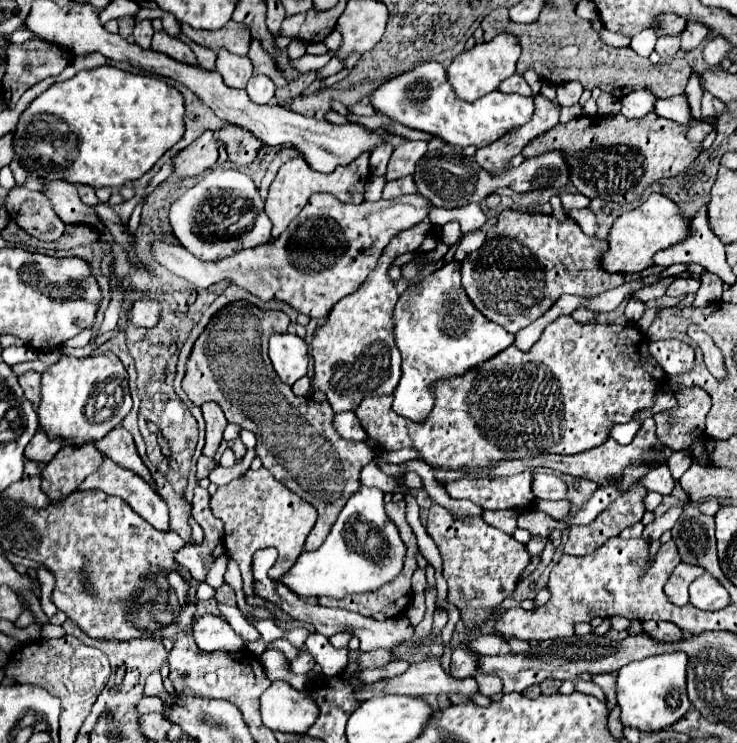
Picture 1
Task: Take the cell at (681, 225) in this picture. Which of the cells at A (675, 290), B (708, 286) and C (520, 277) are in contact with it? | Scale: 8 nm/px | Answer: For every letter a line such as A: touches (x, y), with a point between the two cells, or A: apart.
A: apart
B: apart
C: touches (602, 265)

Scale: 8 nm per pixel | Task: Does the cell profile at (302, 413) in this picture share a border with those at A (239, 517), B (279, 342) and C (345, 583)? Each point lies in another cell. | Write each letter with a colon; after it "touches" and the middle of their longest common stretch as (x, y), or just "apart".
A: touches (300, 497)
B: touches (271, 361)
C: touches (334, 522)

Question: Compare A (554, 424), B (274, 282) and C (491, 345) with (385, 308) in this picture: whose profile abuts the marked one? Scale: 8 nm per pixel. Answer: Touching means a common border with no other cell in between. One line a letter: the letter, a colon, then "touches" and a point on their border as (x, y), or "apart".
A: touches (372, 396)
B: touches (372, 270)
C: touches (396, 344)

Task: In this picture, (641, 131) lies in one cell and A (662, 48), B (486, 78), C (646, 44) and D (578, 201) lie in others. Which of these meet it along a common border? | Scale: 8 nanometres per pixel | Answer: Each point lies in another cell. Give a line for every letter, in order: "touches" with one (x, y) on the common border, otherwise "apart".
A: apart
B: apart
C: apart
D: touches (582, 194)

